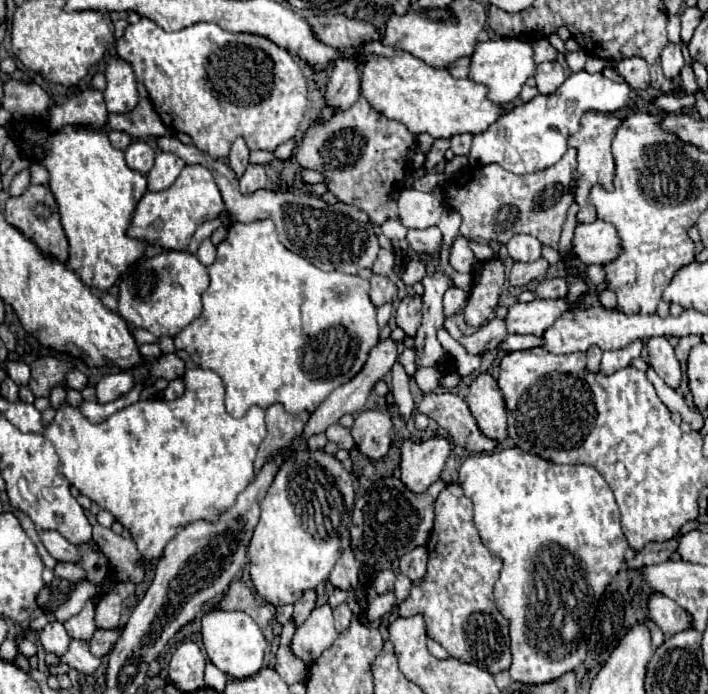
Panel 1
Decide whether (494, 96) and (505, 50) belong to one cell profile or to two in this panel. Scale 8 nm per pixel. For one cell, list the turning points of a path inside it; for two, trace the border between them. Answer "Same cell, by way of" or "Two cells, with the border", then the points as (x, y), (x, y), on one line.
Same cell, by way of (507, 62)

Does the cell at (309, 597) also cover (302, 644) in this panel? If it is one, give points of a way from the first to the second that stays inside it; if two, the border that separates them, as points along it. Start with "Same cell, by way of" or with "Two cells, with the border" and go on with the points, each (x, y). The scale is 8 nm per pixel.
Two cells, with the border (296, 627), (301, 627), (305, 623), (305, 620), (307, 620), (307, 618), (311, 615), (313, 608), (315, 608), (315, 606), (318, 603)

